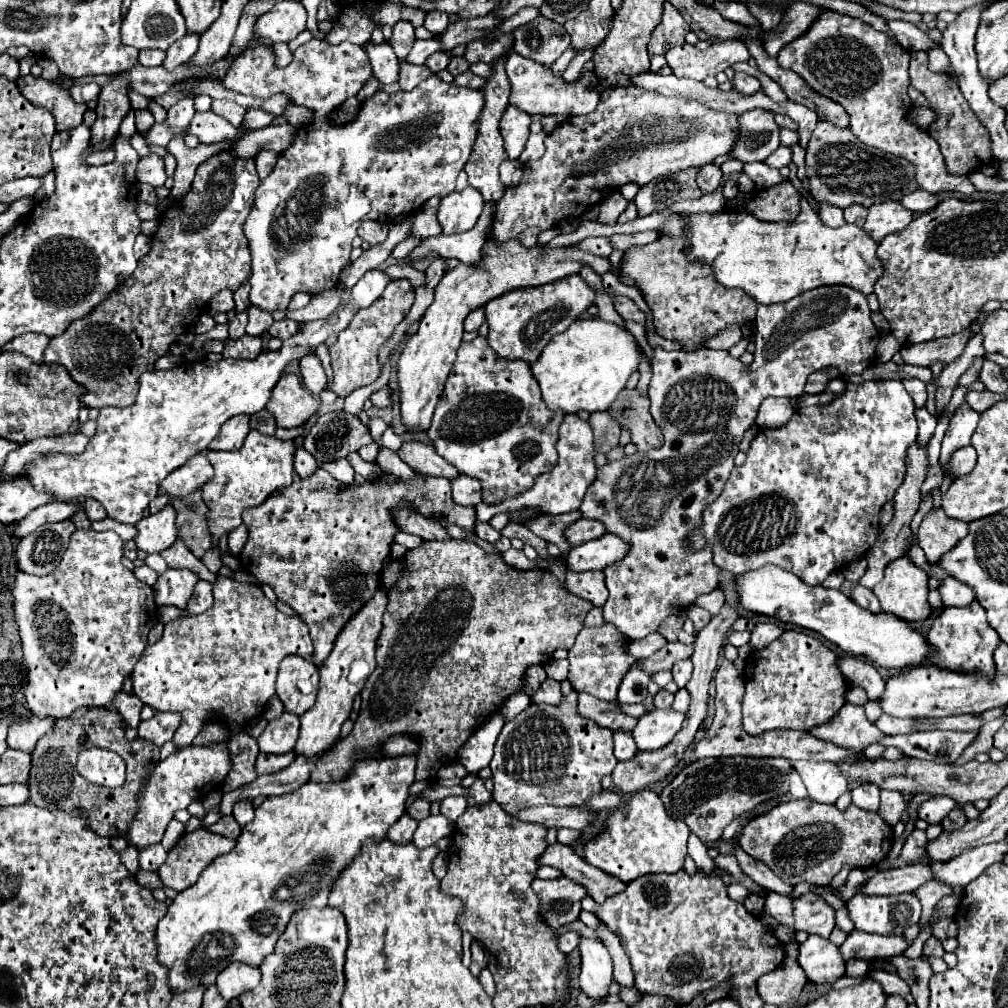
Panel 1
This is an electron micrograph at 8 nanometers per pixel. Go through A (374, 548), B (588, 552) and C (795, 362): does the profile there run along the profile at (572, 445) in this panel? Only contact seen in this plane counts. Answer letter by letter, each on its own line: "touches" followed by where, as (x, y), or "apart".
A: touches (475, 513)
B: apart
C: touches (587, 488)

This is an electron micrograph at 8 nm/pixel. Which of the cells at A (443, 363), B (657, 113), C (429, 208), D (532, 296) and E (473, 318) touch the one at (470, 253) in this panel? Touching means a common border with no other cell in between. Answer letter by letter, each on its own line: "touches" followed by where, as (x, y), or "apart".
A: touches (481, 256)
B: touches (492, 219)
C: touches (433, 235)
D: apart
E: apart

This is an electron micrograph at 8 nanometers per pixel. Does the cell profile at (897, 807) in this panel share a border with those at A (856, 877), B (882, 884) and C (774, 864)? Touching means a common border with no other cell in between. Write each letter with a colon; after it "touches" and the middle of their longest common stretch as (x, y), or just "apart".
A: apart
B: apart
C: touches (881, 816)

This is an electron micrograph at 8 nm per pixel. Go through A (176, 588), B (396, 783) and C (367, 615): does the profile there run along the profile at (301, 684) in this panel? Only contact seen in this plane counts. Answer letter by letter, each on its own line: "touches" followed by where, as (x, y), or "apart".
A: apart
B: apart
C: touches (317, 693)

